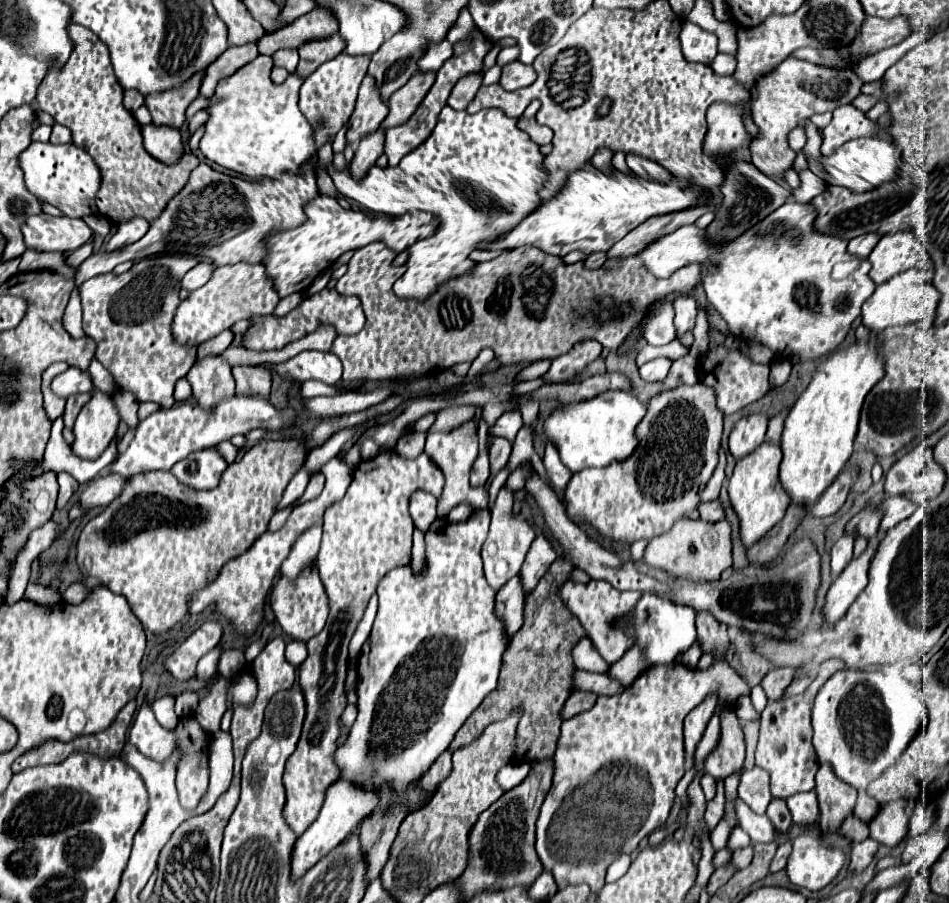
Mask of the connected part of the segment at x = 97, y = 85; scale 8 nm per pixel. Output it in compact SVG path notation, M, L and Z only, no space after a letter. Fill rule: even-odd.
M75 23L67 27L67 33L73 41L71 57L63 67L49 67L37 89L37 107L47 111L57 123L69 127L73 143L81 149L85 147L97 163L101 171L101 189L95 197L99 213L111 223L125 223L133 217L143 217L151 223L169 199L181 191L199 159L193 153L185 153L177 163L165 165L151 157L141 143L141 125L123 107L123 87L113 73L107 45L89 29ZM143 193L149 193L153 201L145 201Z

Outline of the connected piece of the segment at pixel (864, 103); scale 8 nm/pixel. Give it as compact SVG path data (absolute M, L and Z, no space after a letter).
M860 94L853 101L852 105L861 109L864 113L869 111L878 102L877 98L873 95Z

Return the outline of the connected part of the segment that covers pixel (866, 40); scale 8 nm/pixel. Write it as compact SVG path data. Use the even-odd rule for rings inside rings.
M867 17L861 35L845 49L797 49L793 51L793 57L827 65L827 67L847 67L865 53L877 53L881 49L893 47L907 39L913 33L909 25L909 17L893 17L893 19L877 19L877 17Z

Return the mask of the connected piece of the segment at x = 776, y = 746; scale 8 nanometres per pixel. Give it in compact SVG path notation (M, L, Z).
M805 695L769 701L761 713L761 731L755 751L755 763L771 775L771 795L787 799L801 791L815 787L815 773L819 769L817 753L811 743L811 701Z

